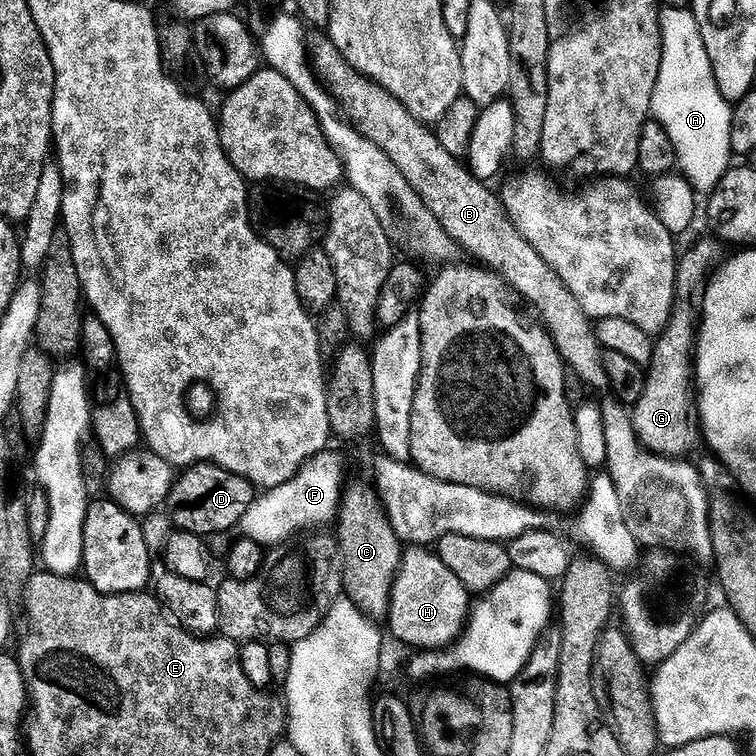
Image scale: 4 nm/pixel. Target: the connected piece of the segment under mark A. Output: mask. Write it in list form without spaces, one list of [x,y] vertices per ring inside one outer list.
[[[664,8],[660,13],[660,33],[662,66],[652,95],[652,116],[670,134],[683,177],[697,193],[711,194],[734,164],[730,142],[733,105],[718,90],[710,54],[706,54],[701,28],[691,9]]]

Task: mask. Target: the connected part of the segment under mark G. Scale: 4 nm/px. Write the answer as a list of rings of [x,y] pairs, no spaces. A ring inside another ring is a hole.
[[[692,284],[675,285],[674,303],[668,325],[655,337],[652,360],[645,375],[645,388],[631,413],[637,438],[659,456],[684,458],[696,448],[702,432],[694,415],[694,357],[698,335],[698,288]]]

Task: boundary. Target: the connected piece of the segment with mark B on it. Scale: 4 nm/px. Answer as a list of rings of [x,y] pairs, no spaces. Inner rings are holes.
[[[321,38],[310,48],[310,63],[329,95],[336,100],[343,119],[356,128],[374,146],[378,146],[402,170],[402,178],[426,202],[434,218],[450,234],[452,241],[474,256],[485,269],[499,276],[505,285],[525,296],[544,315],[543,327],[547,329],[559,352],[568,352],[565,365],[572,372],[578,368],[596,368],[596,351],[601,349],[600,339],[594,331],[593,321],[582,310],[574,294],[558,278],[540,252],[522,238],[512,225],[503,199],[491,192],[489,185],[479,180],[459,159],[445,150],[431,127],[425,126],[410,110],[402,106],[382,86],[354,70],[340,57],[331,40]]]

